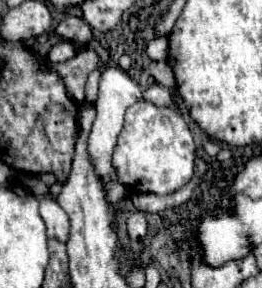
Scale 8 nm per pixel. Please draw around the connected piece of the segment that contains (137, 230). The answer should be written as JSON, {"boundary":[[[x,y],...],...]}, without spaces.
{"boundary":[[[140,211],[132,213],[126,221],[126,227],[128,227],[128,237],[130,241],[136,241],[136,239],[142,239],[146,235],[146,219]]]}

